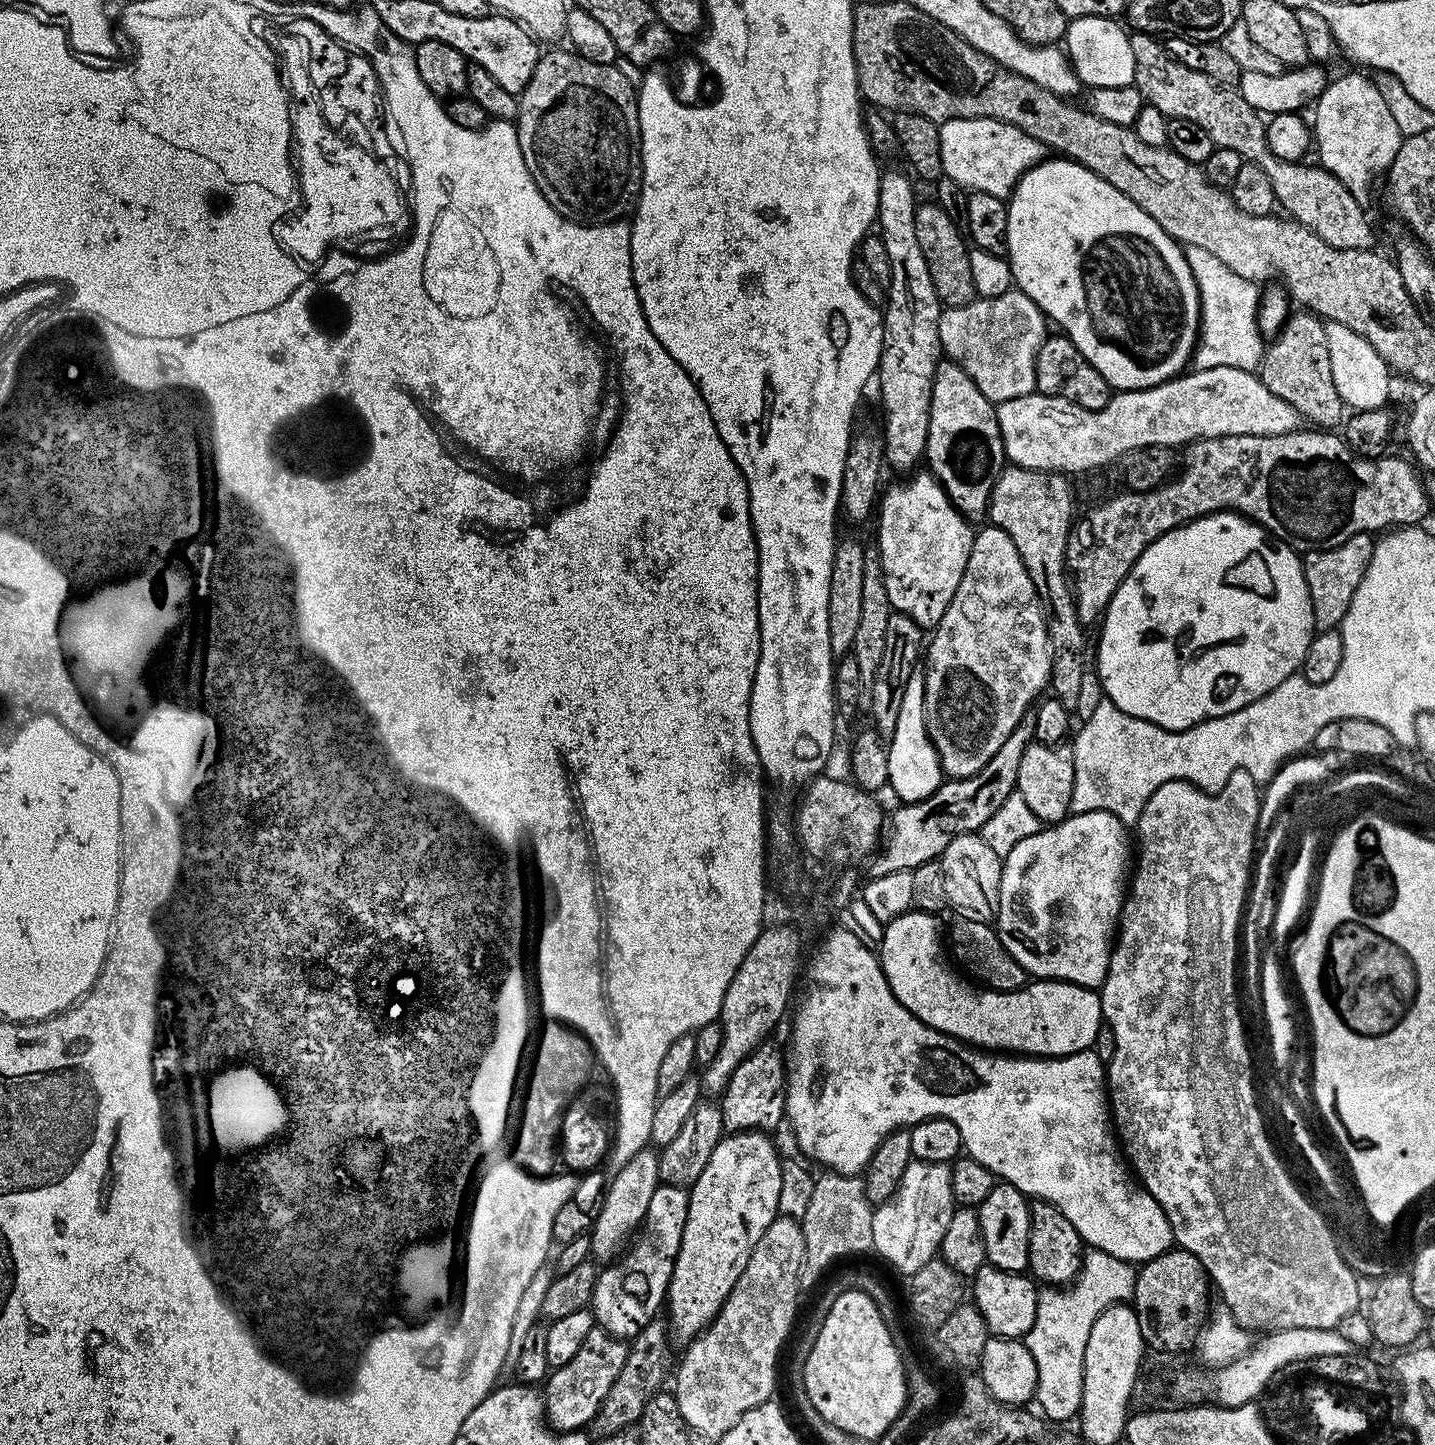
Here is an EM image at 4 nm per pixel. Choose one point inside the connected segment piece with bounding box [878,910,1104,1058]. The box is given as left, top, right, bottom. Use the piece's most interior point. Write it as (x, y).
(1047, 1018)

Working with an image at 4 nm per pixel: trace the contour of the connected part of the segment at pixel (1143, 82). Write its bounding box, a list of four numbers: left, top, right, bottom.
[1131,31,1376,250]

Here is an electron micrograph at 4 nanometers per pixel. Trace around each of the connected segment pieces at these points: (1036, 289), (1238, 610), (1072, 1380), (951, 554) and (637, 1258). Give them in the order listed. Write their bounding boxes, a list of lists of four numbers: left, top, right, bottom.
[[1007,158,1200,392],[1094,512,1317,732],[1032,1248,1137,1398],[874,471,974,630],[590,1183,689,1342]]

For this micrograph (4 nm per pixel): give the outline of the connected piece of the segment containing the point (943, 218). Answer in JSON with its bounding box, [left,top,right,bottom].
[914,203,978,308]

